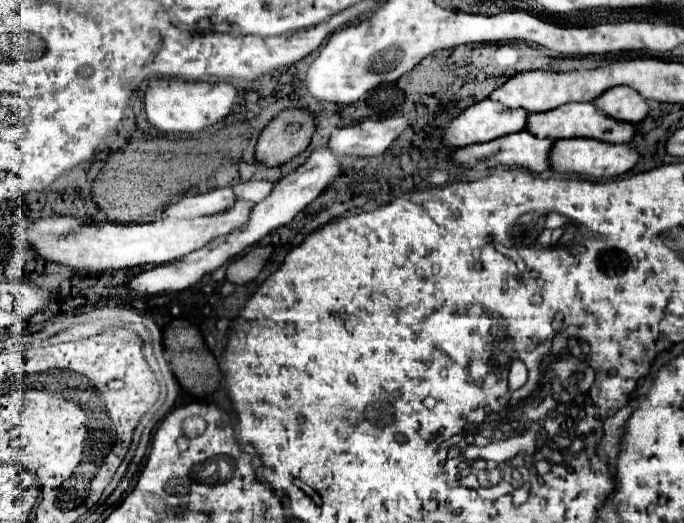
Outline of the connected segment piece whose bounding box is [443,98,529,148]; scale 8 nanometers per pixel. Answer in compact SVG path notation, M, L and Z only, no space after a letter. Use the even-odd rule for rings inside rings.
M485 98L469 106L461 116L457 116L443 132L443 140L447 146L457 148L487 142L491 138L525 130L527 118L529 112L523 108L511 110L499 102L491 102L491 98Z

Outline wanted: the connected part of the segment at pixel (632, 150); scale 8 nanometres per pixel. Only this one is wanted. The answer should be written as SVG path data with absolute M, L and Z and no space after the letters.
M567 138L557 140L551 150L551 170L553 172L575 172L593 178L617 178L637 166L641 154L635 144L607 144L593 138Z

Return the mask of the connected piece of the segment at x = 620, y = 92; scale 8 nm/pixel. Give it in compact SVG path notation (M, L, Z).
M615 86L595 100L595 106L615 120L641 122L649 114L649 102L629 86Z

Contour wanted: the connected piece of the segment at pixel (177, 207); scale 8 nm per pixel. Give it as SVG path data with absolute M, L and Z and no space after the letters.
M219 188L197 196L185 196L175 204L169 204L165 214L169 218L197 218L207 214L217 214L235 202L235 192L231 188Z

